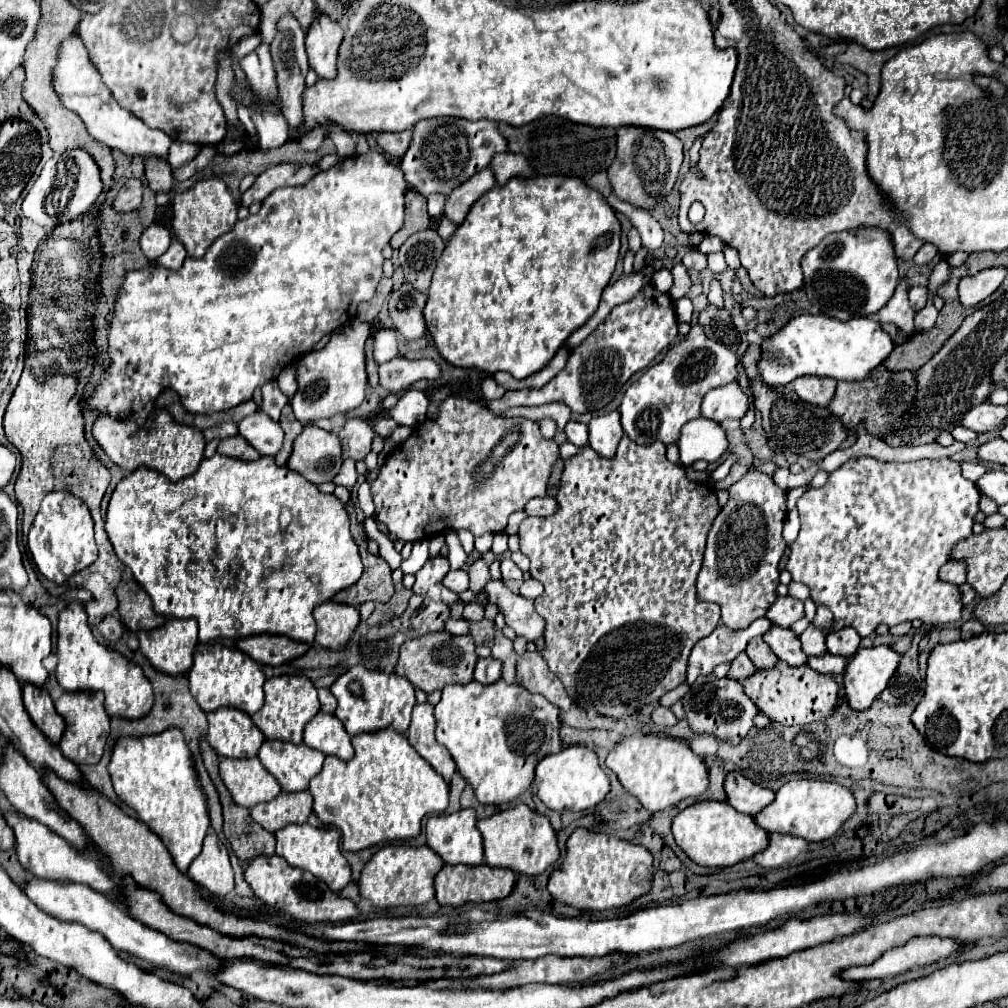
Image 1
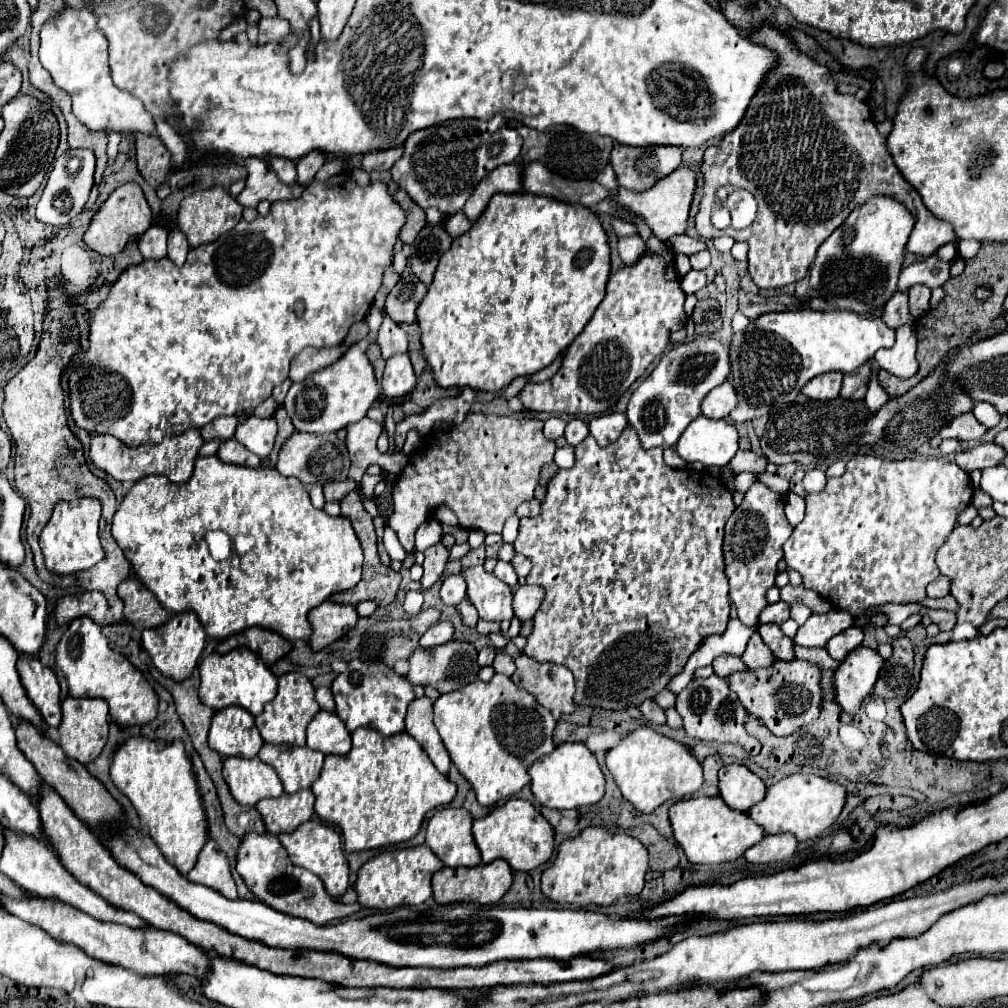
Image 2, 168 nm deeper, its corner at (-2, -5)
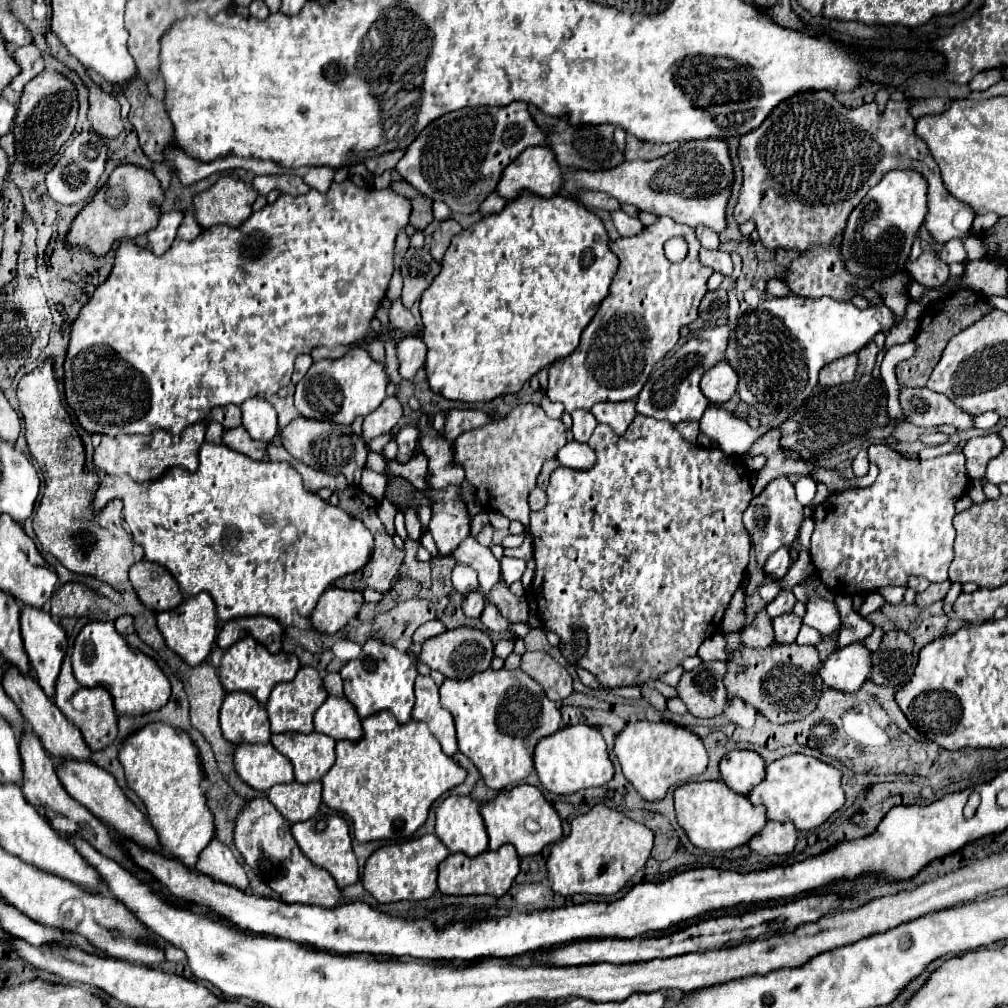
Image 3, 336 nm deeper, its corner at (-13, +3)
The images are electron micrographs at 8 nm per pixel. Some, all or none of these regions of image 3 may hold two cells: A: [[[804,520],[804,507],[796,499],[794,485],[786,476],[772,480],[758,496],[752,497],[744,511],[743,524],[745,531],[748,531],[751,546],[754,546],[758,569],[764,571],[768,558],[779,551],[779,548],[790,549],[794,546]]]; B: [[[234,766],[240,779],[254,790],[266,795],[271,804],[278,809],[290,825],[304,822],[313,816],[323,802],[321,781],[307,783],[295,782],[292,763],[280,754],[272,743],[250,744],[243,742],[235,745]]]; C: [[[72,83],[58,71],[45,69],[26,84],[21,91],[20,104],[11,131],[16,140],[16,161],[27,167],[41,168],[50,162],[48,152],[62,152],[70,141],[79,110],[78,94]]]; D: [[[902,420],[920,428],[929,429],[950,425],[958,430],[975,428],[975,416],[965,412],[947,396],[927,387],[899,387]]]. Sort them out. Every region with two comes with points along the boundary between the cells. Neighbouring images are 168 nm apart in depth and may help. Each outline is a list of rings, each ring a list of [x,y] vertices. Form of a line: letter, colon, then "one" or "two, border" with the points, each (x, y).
A: one
B: two, border (294, 781), (276, 783), (264, 794)
C: one
D: one

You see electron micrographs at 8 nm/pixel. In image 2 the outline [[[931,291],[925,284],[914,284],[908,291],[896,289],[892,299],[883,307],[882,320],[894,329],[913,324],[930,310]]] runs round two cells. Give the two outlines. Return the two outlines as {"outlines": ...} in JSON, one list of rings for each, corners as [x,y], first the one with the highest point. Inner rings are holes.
{"outlines":[[[[914,284],[908,288],[908,303],[911,315],[915,319],[924,316],[930,310],[929,300],[931,298],[931,288],[925,284]]],[[[896,289],[892,299],[888,300],[883,308],[882,320],[891,328],[897,329],[905,324],[913,324],[916,320],[910,312],[908,291]]]]}

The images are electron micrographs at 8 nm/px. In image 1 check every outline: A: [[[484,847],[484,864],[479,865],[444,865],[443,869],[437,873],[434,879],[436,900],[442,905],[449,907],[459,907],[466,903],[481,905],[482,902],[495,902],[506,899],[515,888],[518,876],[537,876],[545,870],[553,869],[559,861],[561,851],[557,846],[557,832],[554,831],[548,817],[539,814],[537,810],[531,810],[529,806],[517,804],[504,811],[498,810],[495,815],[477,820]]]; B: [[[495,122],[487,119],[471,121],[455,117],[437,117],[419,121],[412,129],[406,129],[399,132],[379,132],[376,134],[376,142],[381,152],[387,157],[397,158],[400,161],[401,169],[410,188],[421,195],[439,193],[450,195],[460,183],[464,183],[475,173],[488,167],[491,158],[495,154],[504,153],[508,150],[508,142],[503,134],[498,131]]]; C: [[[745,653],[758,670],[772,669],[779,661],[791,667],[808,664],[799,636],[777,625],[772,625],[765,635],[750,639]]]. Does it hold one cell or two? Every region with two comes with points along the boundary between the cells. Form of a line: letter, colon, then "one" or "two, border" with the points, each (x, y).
A: two, border (484, 864), (510, 868), (518, 875)
B: two, border (412, 129), (410, 144), (400, 160)
C: two, border (762, 635), (766, 645), (780, 660)

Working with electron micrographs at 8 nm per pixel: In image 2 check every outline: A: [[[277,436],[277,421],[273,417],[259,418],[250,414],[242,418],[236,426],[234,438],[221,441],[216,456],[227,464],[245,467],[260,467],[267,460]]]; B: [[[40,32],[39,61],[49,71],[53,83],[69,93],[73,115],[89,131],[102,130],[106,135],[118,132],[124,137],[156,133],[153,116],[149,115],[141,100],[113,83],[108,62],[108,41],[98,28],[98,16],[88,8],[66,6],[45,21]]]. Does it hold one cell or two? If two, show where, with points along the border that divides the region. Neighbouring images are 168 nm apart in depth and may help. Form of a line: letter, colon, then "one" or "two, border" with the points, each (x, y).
A: two, border (234, 438), (248, 450), (261, 461)
B: one

